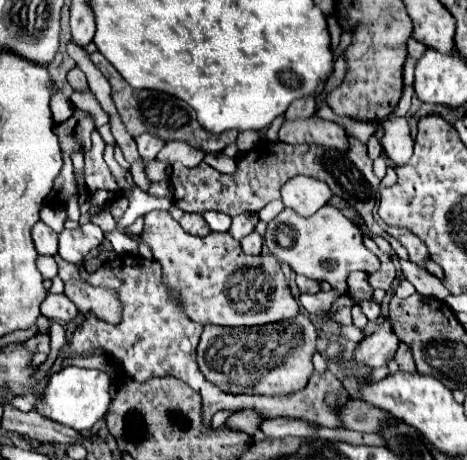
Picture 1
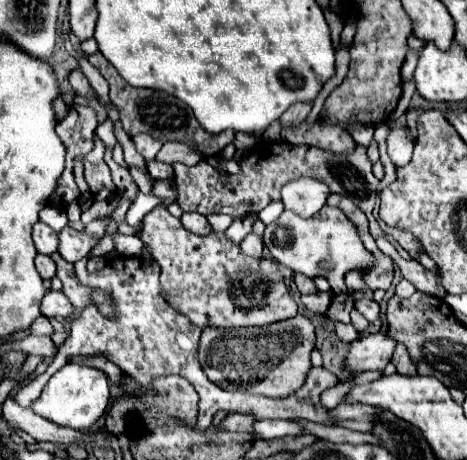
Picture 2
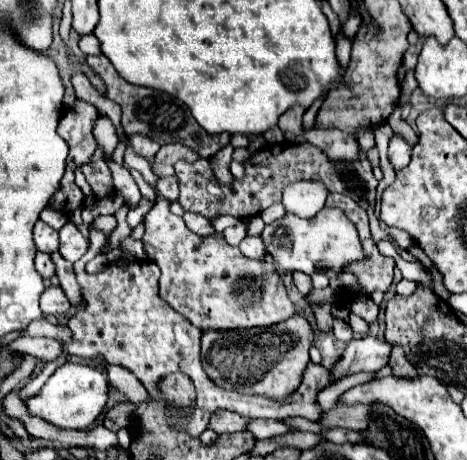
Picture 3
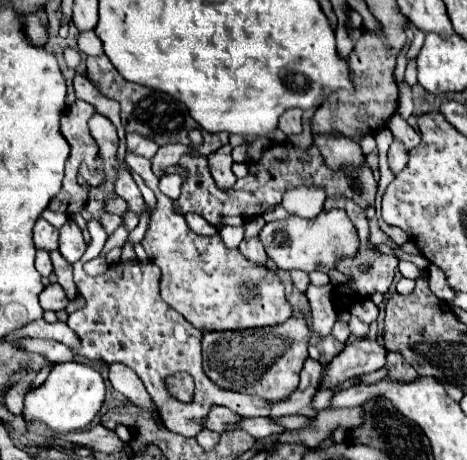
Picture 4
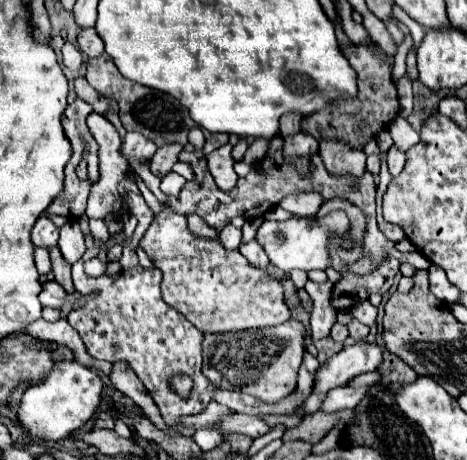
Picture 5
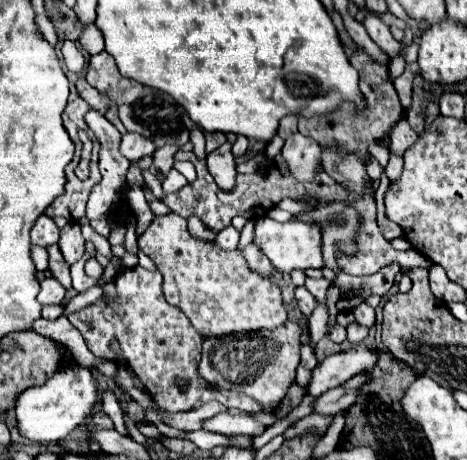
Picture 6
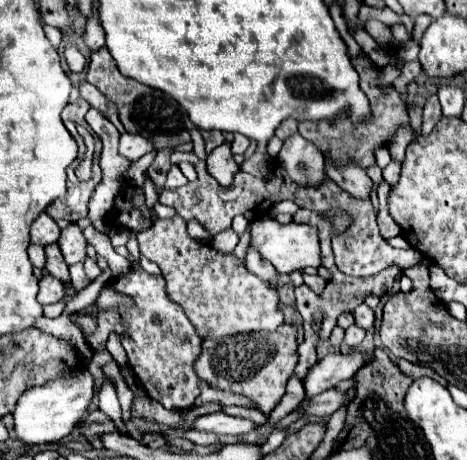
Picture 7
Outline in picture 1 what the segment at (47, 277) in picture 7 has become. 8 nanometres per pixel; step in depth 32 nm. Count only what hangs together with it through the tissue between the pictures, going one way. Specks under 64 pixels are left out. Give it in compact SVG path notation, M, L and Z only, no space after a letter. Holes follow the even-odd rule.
M48 292L48 296L42 302L42 314L50 320L62 320L62 322L70 324L76 318L78 308L64 294Z

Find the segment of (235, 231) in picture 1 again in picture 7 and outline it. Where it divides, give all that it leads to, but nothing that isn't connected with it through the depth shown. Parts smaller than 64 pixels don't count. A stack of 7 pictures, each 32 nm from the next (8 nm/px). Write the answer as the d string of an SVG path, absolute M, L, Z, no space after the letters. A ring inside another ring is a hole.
M232 228L216 234L216 236L210 240L210 246L212 246L212 248L218 248L220 252L226 252L226 254L232 252L232 250L236 248L236 244L238 244L238 236L236 236L236 232L234 232Z

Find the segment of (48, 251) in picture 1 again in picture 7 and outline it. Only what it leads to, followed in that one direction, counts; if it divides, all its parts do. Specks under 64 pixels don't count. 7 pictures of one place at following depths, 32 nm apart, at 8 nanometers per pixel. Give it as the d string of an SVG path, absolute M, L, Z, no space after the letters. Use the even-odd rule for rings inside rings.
M38 214L30 226L30 240L34 244L40 244L40 246L46 246L46 244L52 244L56 242L60 236L60 228L58 224L46 214Z

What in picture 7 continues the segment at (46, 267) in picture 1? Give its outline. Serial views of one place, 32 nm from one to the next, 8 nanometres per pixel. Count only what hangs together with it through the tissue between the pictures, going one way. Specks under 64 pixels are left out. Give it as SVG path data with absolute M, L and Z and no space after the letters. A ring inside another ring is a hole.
M30 244L28 246L28 256L30 256L30 262L36 266L36 268L44 268L44 248L42 246L36 246L36 244Z

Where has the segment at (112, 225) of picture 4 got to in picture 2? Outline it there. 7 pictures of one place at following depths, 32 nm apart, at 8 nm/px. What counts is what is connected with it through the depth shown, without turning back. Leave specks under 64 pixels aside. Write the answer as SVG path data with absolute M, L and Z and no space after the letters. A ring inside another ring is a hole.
M97 219L97 232L94 228L86 226L84 232L78 232L74 230L72 226L64 226L64 230L58 234L60 236L60 256L68 262L76 262L80 260L82 256L86 256L92 246L94 246L94 236L102 238L106 233L107 220Z

